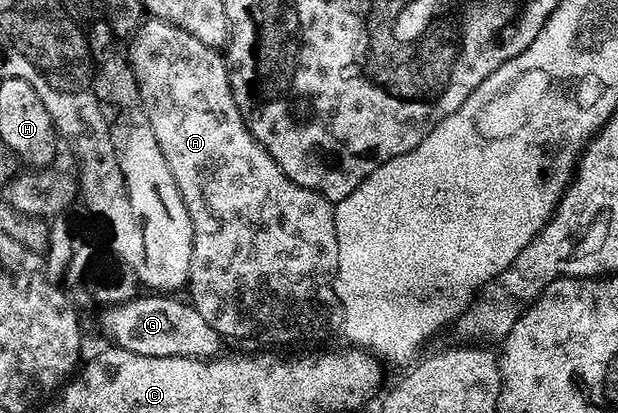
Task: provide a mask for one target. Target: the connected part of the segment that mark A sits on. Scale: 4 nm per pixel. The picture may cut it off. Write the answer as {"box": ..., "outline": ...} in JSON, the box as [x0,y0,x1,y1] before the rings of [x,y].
{"box":[126,19,344,346],"outline":[[[145,19],[135,32],[132,49],[127,49],[126,56],[136,79],[141,101],[148,113],[148,121],[154,130],[154,138],[158,138],[158,146],[170,166],[170,174],[174,174],[174,182],[182,194],[182,202],[190,214],[192,223],[192,273],[188,275],[186,285],[187,291],[192,291],[190,297],[192,307],[198,310],[198,314],[202,314],[202,318],[206,318],[206,322],[210,322],[210,326],[221,338],[228,339],[229,336],[232,340],[261,340],[264,346],[300,344],[303,340],[324,340],[331,332],[339,333],[344,322],[344,311],[340,309],[340,299],[336,293],[338,234],[333,201],[327,200],[314,190],[294,183],[280,169],[278,162],[270,158],[270,154],[257,142],[254,134],[250,134],[232,93],[225,57],[217,49],[206,46],[206,42],[200,42],[194,34],[165,20]]]}

